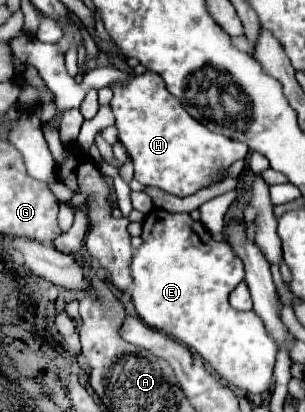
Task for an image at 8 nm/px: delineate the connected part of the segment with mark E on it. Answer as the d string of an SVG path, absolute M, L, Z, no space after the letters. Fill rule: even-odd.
M153 209L145 215L145 221L143 221L143 243L141 247L135 251L133 255L133 261L131 261L131 275L133 275L133 303L135 303L135 309L139 313L139 317L151 327L151 329L157 329L157 331L163 331L165 335L173 337L175 341L187 345L189 349L193 349L195 353L199 353L205 363L211 365L213 373L219 375L223 381L227 381L229 387L233 389L239 389L239 391L245 391L249 395L259 395L259 393L267 393L269 387L271 387L271 375L273 375L273 365L275 365L275 355L277 355L277 343L271 339L271 335L267 333L265 329L265 323L261 321L261 317L257 317L253 311L249 313L243 313L243 311L237 311L229 305L229 293L243 281L245 277L245 271L243 271L243 263L241 259L237 259L237 255L233 253L233 249L225 243L225 241L215 241L211 237L211 233L203 227L201 221L195 221L189 213L169 213L165 209Z

